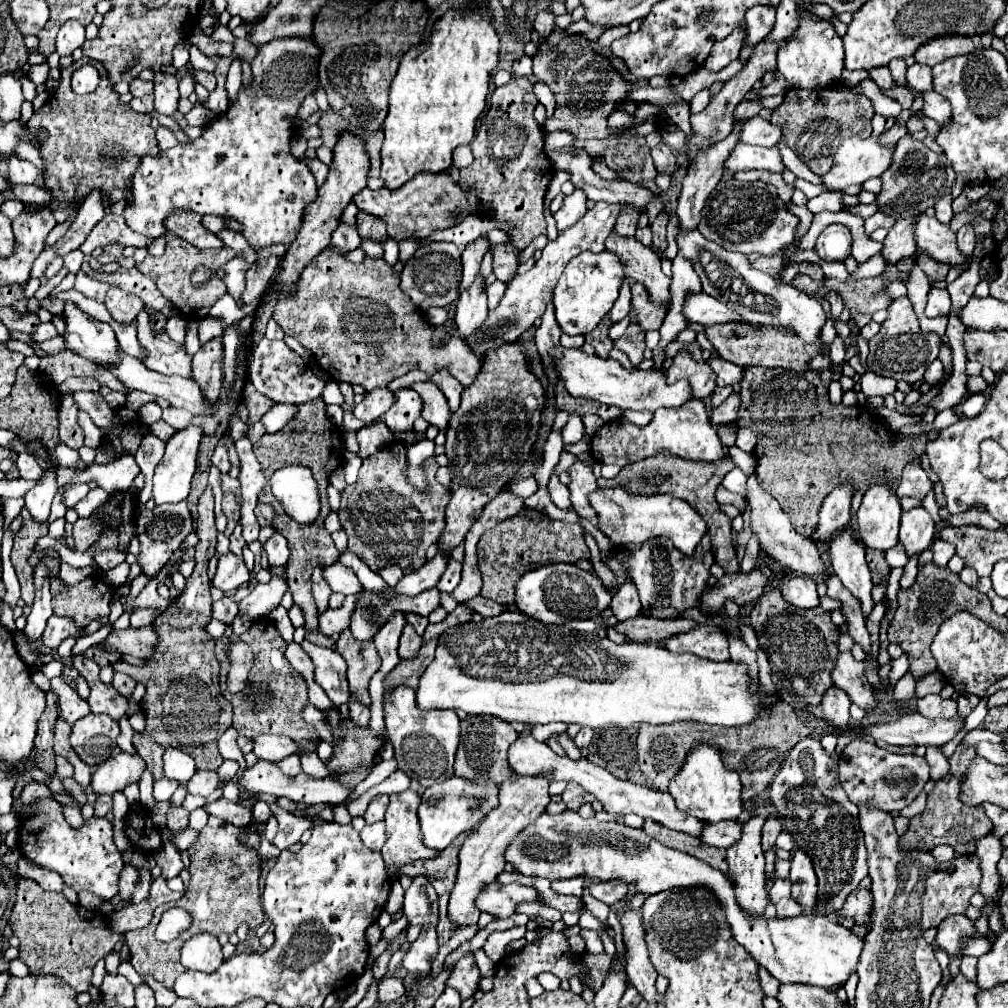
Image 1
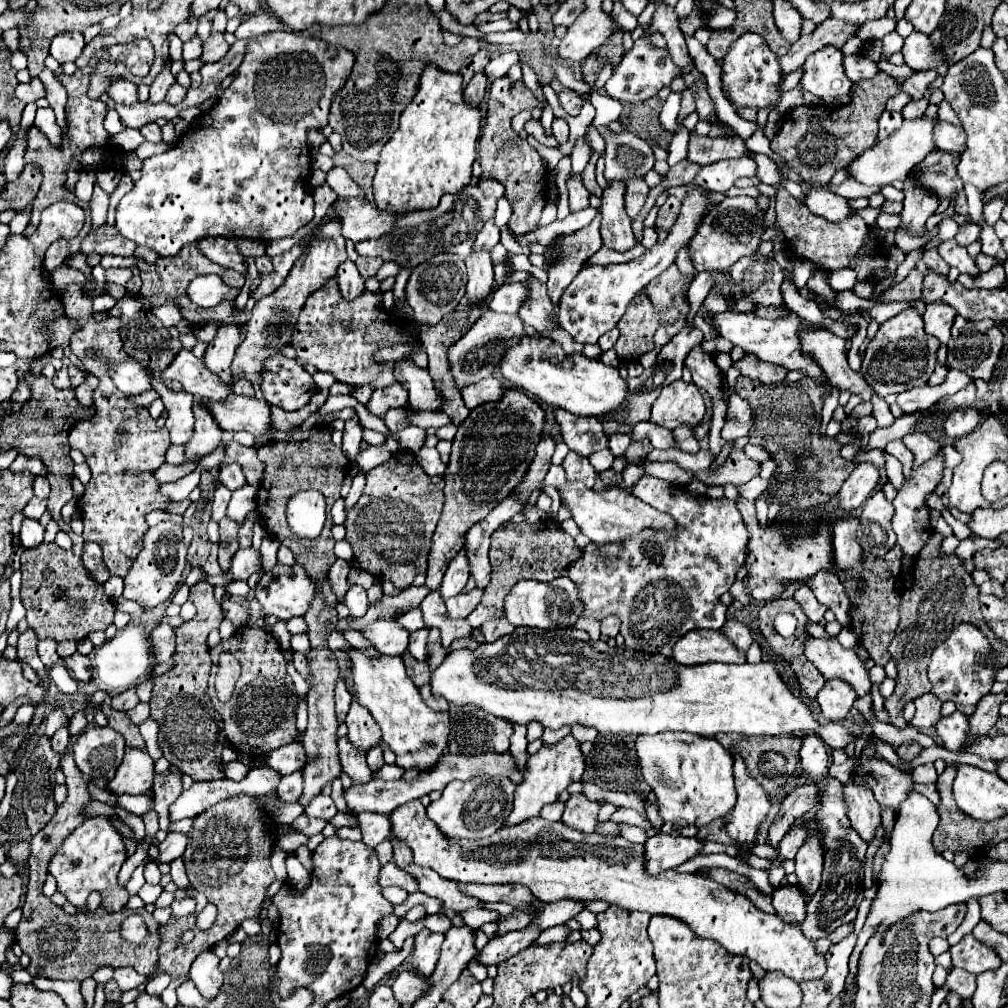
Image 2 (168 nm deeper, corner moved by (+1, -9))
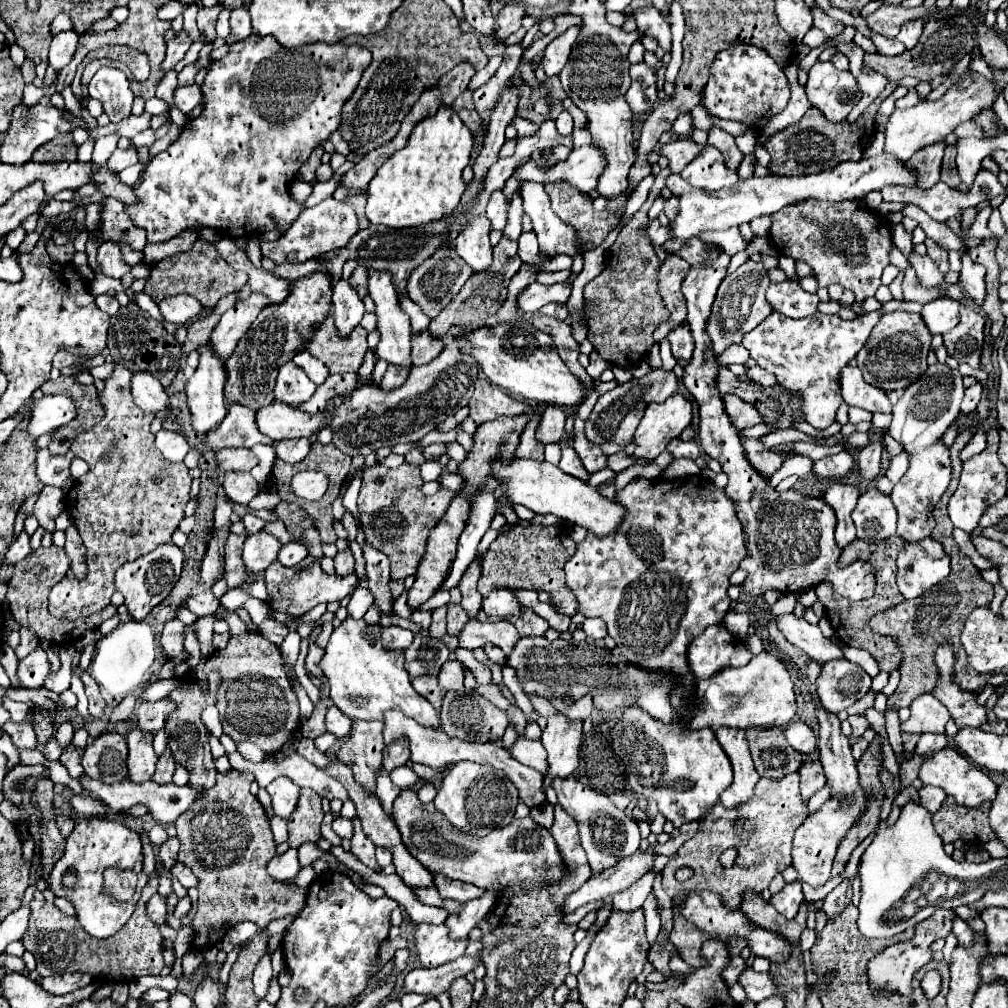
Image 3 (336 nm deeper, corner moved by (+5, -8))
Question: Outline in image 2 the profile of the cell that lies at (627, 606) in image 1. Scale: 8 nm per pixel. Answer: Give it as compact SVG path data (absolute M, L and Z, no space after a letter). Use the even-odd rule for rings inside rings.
M607 616L601 620L601 634L609 636L609 638L615 638L619 634L619 618L615 616Z

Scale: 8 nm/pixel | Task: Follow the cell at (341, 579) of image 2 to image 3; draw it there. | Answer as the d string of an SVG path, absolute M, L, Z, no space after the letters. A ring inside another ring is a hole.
M349 547L345 551L339 551L333 557L333 561L335 561L335 573L339 573L339 575L347 575L347 573L355 571L355 559L353 559L353 553Z

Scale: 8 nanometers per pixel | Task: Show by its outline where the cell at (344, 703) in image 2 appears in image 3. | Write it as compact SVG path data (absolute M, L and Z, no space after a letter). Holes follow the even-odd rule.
M331 707L325 715L325 727L327 727L327 733L335 735L337 739L345 737L351 729L351 719L347 715L343 715L337 707Z

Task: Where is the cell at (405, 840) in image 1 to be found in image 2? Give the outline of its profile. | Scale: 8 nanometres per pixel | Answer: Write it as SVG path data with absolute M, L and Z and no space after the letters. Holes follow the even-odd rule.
M421 800L407 802L391 812L391 832L395 840L413 850L413 862L423 868L433 868L443 878L463 884L525 884L541 902L557 902L559 898L605 900L613 906L639 910L649 914L667 914L681 918L701 938L719 942L729 954L747 956L765 972L781 972L797 984L819 980L827 972L825 954L817 952L803 932L801 924L787 924L775 914L765 914L747 898L727 890L709 876L699 872L681 874L667 870L647 874L643 844L633 844L625 838L607 838L607 834L579 834L565 822L531 818L511 828L497 830L491 838L449 842L437 826L425 816Z

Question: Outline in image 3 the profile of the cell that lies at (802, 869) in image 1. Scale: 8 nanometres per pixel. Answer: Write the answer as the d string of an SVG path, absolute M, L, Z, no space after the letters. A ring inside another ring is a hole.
M863 789L855 795L855 801L851 801L851 809L843 809L843 805L839 805L839 801L835 801L835 797L831 797L829 801L825 801L821 805L821 809L811 813L797 827L795 837L793 837L793 867L797 869L801 881L809 883L811 887L819 887L829 881L837 847L843 841L847 829L863 815L865 805L867 805L867 795Z

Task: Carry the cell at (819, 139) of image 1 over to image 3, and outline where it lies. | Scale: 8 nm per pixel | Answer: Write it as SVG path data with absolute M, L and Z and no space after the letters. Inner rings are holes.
M889 81L885 91L865 109L865 113L861 115L861 119L855 125L849 125L847 121L831 123L823 117L823 113L819 113L819 109L811 107L799 123L787 127L785 131L773 135L767 141L765 149L771 155L769 169L773 173L779 173L779 175L807 175L807 173L821 173L823 169L835 167L841 161L859 161L863 157L865 147L867 147L865 143L867 143L869 135L873 133L873 121L875 121L875 113L879 109L879 103L887 95L891 95L897 87L897 82ZM851 143L855 143L855 145L851 145Z

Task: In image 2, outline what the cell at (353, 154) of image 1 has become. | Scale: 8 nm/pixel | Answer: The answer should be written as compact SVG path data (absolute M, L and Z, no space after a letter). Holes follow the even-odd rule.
M327 222L327 226L319 230L319 238L311 238L311 242L307 244L307 250L295 262L287 280L271 296L257 300L251 312L251 320L247 322L245 340L239 344L233 358L233 366L231 366L233 378L247 378L251 384L259 384L259 372L263 368L263 362L269 356L277 354L281 346L289 344L291 332L297 324L299 310L303 308L307 296L319 290L321 286L325 286L325 282L335 276L339 262L345 262L345 260L347 260L345 238L339 234L339 222Z

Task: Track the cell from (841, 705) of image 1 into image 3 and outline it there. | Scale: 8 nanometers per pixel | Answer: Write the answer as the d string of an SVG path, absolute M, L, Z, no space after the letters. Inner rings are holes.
M839 659L823 665L815 685L821 705L831 713L839 713L871 689L871 677L859 665Z

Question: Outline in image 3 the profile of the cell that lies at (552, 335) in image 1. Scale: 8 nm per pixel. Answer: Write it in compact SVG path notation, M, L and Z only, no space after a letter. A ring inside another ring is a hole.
M521 181L519 193L523 197L525 213L533 221L533 231L539 239L539 249L551 257L559 253L567 253L573 257L577 251L577 233L569 225L565 225L557 215L551 211L549 195L545 193L543 185L535 185L533 181Z

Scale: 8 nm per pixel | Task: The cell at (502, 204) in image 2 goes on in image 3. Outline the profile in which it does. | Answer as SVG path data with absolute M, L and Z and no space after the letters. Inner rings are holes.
M595 143L575 147L569 157L551 169L539 169L535 161L529 161L511 176L502 191L507 202L511 204L514 193L518 190L519 181L537 181L537 183L571 183L583 193L591 193L595 189L595 181L599 181L599 173L603 173L603 149L597 149Z

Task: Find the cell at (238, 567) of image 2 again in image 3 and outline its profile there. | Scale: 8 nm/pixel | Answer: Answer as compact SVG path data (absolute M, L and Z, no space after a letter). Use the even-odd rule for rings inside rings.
M259 531L255 535L249 535L243 547L243 561L247 565L247 571L263 573L263 569L267 569L267 565L271 565L277 559L281 547L283 543L271 533Z

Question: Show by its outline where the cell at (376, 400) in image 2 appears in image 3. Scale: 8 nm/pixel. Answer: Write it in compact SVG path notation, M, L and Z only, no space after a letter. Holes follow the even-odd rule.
M389 365L387 371L385 371L385 375L383 375L381 389L385 389L385 391L395 389L395 387L403 385L407 377L409 377L409 369L399 369L399 365Z

